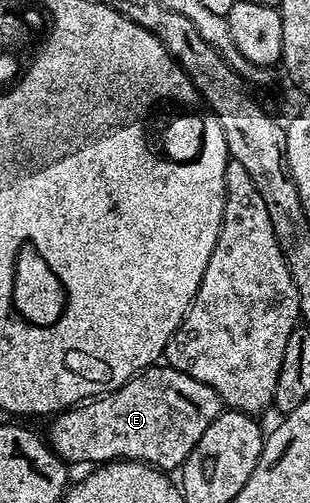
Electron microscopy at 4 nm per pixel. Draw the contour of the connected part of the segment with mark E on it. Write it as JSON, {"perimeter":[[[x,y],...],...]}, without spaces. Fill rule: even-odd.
{"perimeter":[[[156,363],[130,377],[121,387],[63,410],[52,420],[55,422],[45,437],[52,451],[67,463],[142,461],[154,468],[172,471],[182,466],[193,447],[197,447],[197,439],[205,435],[209,423],[224,409],[213,387],[166,363]]]}

